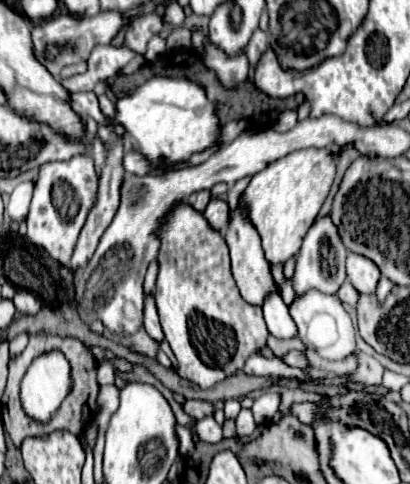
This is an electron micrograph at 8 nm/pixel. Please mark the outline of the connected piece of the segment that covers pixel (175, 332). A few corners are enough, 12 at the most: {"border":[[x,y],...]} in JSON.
{"border":[[180,204],[156,304],[176,372],[212,388],[267,345],[228,246]]}

